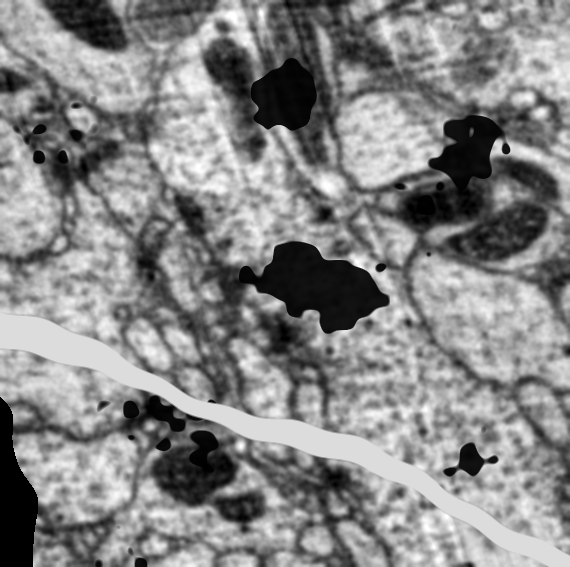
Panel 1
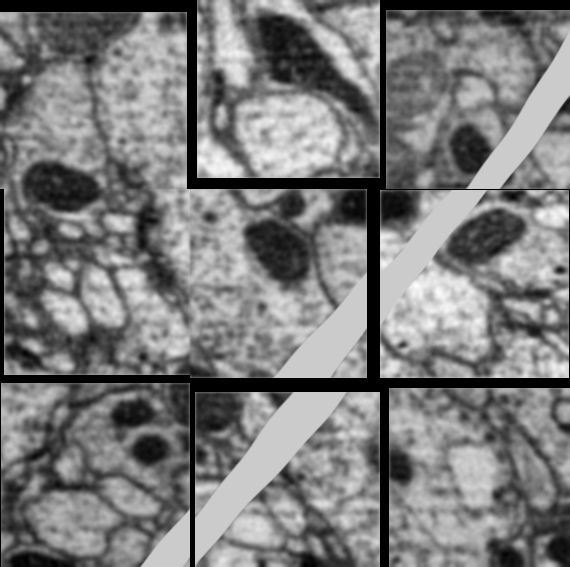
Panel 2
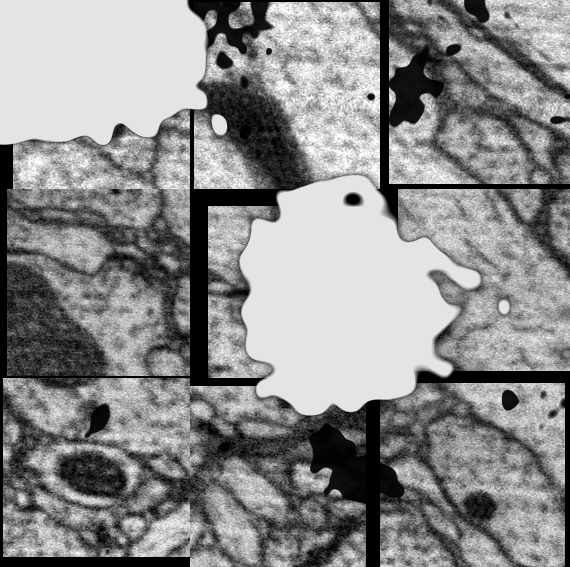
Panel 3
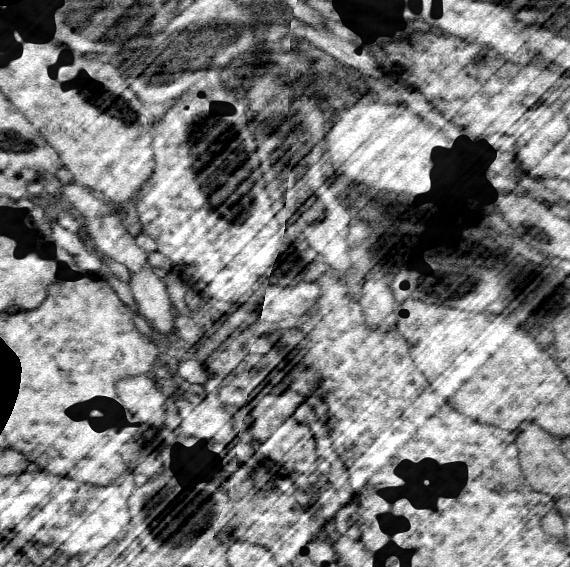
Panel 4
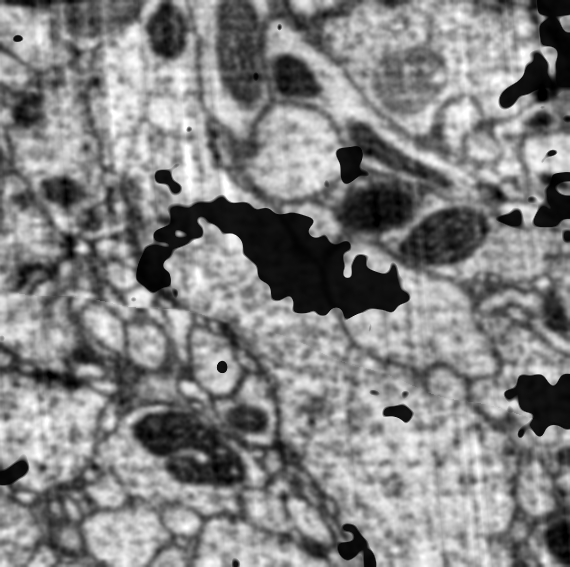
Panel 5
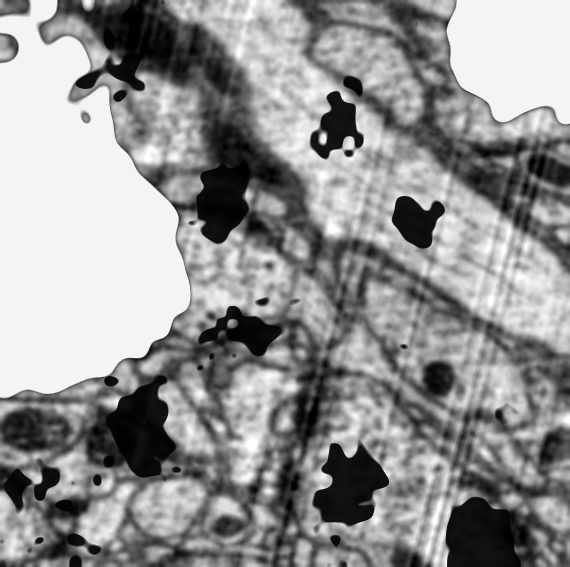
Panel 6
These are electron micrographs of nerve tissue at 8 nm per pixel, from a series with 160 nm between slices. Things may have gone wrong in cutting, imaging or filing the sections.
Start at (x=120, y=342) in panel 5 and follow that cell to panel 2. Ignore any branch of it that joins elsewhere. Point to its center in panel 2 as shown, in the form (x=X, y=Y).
(x=68, y=312)

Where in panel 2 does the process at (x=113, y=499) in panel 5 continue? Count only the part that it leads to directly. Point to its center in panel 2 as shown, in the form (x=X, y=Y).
(x=68, y=469)

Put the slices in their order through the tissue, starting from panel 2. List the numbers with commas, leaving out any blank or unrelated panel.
2, 5, 1, 4, 6, 3

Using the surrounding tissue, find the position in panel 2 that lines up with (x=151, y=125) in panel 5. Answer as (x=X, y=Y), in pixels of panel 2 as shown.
(x=157, y=133)

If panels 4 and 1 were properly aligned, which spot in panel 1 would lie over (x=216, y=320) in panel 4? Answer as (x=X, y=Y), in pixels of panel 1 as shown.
(x=234, y=269)

